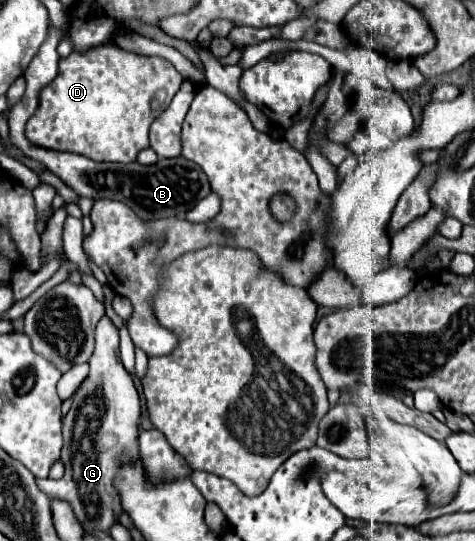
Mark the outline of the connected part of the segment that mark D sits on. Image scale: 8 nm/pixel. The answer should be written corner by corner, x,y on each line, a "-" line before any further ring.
117,45
95,47
87,55
75,55
59,61
59,73
47,89
41,91
39,109
27,121
27,137
31,143
45,149
65,149
87,155
97,161
131,163
139,151
149,147
149,127
165,111
183,83
181,73
163,57
143,57
129,53

